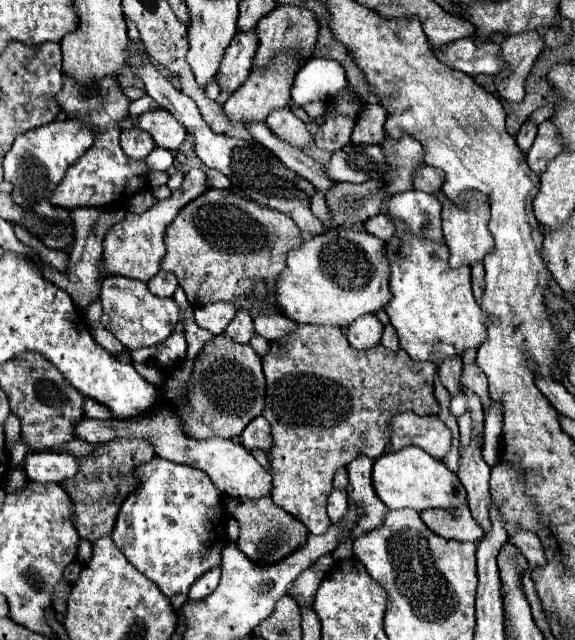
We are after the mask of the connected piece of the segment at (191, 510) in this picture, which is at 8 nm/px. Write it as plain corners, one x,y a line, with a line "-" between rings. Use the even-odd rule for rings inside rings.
154,456
150,462
144,462
134,468
134,476
138,482
136,490
126,496
126,500
120,506
112,540
122,550
122,554
130,560
130,564
140,570
148,580
152,580
162,594
166,594
174,606
174,610
180,610
182,604
188,600
190,586
208,570
218,568
222,564
222,548
224,542
218,536
218,530
226,530
228,512
224,506
224,498
220,490
212,484
210,476
202,470
196,470
186,464
176,464
164,458

